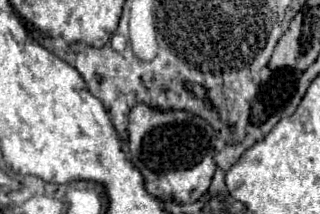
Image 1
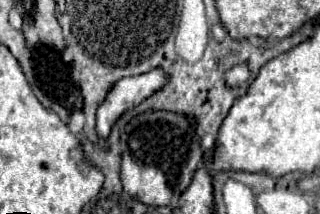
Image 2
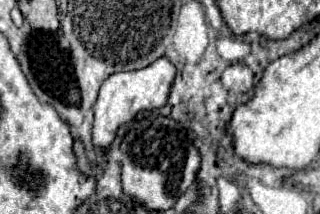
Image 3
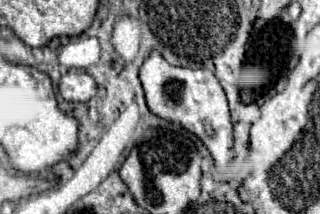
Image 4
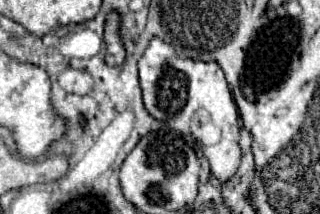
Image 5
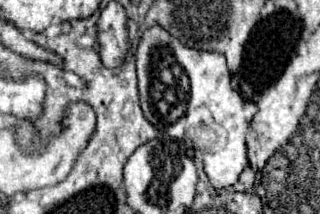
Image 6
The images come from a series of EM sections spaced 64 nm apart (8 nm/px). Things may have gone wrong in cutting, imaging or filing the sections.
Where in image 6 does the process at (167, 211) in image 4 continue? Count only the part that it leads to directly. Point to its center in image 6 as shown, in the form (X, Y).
(161, 181)

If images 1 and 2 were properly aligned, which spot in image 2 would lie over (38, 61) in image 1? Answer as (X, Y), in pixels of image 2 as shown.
(297, 58)

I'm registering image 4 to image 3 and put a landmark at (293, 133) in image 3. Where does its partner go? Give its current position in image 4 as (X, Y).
(26, 142)

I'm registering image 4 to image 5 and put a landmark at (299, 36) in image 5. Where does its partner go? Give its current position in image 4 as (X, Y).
(295, 33)

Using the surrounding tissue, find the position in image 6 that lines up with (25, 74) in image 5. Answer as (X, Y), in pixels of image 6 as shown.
(25, 73)

